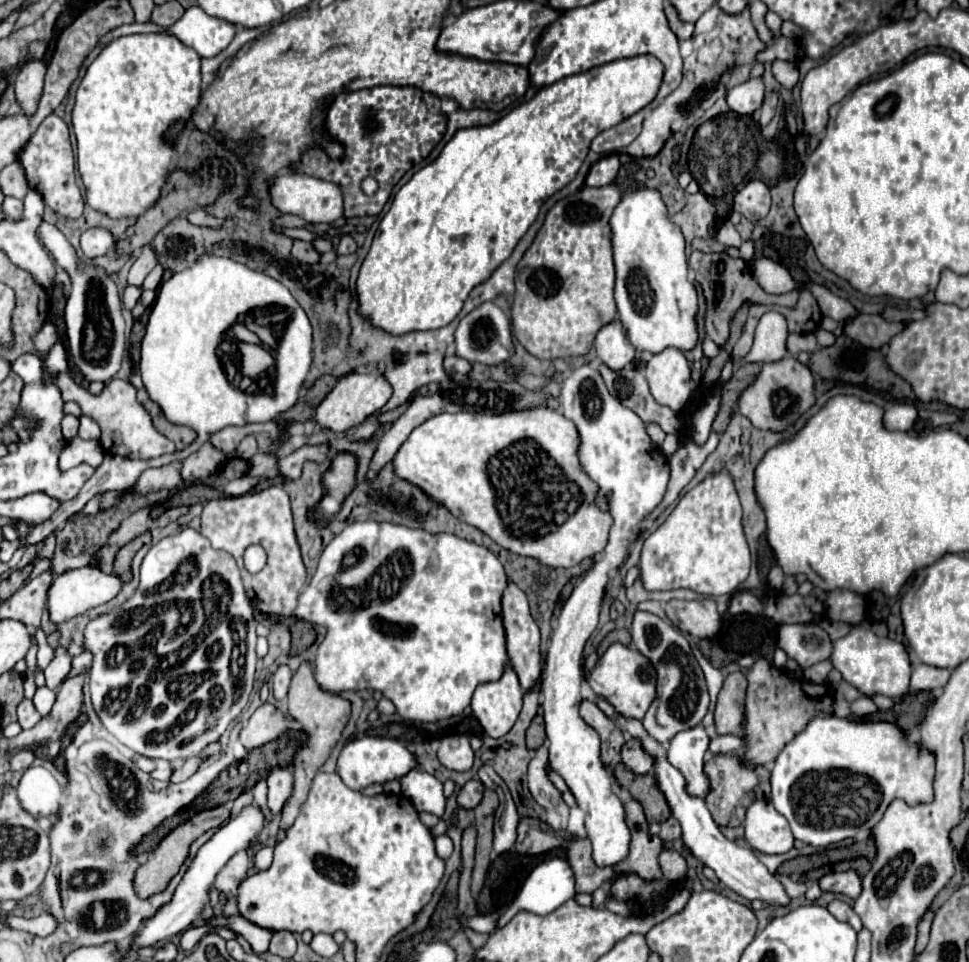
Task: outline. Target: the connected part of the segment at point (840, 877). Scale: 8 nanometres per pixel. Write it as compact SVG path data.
M842 871L842 873L828 873L820 879L822 891L834 891L856 899L862 893L862 879L856 871Z

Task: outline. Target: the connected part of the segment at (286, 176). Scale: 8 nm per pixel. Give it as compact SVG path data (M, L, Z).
M280 171L270 187L270 199L272 203L282 211L290 215L304 217L310 223L334 223L342 217L342 191L336 183L322 181L310 175L300 175L300 183L292 179L290 171Z

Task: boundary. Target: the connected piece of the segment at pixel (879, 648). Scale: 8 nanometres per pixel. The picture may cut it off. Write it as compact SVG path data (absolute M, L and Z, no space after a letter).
M868 623L856 625L846 637L834 641L832 663L842 673L842 677L854 685L864 695L886 695L894 701L904 697L910 689L910 653L904 643L898 643L888 637L878 637Z

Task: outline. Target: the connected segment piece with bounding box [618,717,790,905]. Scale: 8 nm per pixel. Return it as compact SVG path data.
M618 717L618 721L620 721L622 729L628 731L628 733L632 733L632 737L640 739L642 745L646 747L646 751L656 759L658 787L666 795L666 801L668 801L668 805L672 809L672 815L680 821L680 825L682 825L682 839L688 845L688 849L692 851L692 855L696 855L706 867L710 867L716 873L716 877L718 877L718 881L722 885L730 887L738 895L746 897L748 901L760 899L760 901L768 901L768 903L774 903L774 905L786 905L790 901L790 897L786 895L782 883L760 863L760 859L756 857L756 853L748 845L740 845L736 841L726 839L720 833L720 827L714 823L714 819L712 819L706 803L702 799L694 799L692 795L686 795L684 779L682 779L680 771L674 769L666 761L666 753L660 747L660 743L656 743L654 739L650 739L650 735L646 735L646 729L642 727L642 721L624 719L624 717Z

